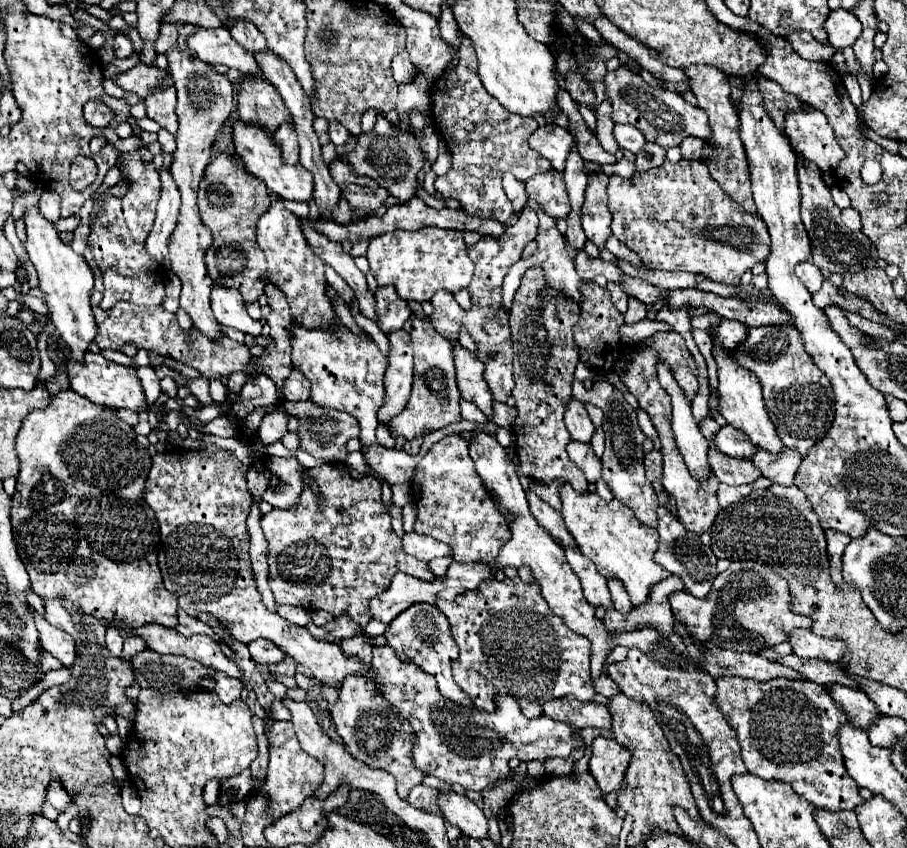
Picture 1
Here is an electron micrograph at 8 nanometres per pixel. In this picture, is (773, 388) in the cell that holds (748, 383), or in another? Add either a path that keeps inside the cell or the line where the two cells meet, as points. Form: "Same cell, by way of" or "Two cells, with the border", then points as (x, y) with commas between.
Two cells, with the border (727, 351), (729, 357), (735, 363), (742, 364), (745, 369), (753, 371), (758, 377), (762, 385), (766, 410), (785, 447)

